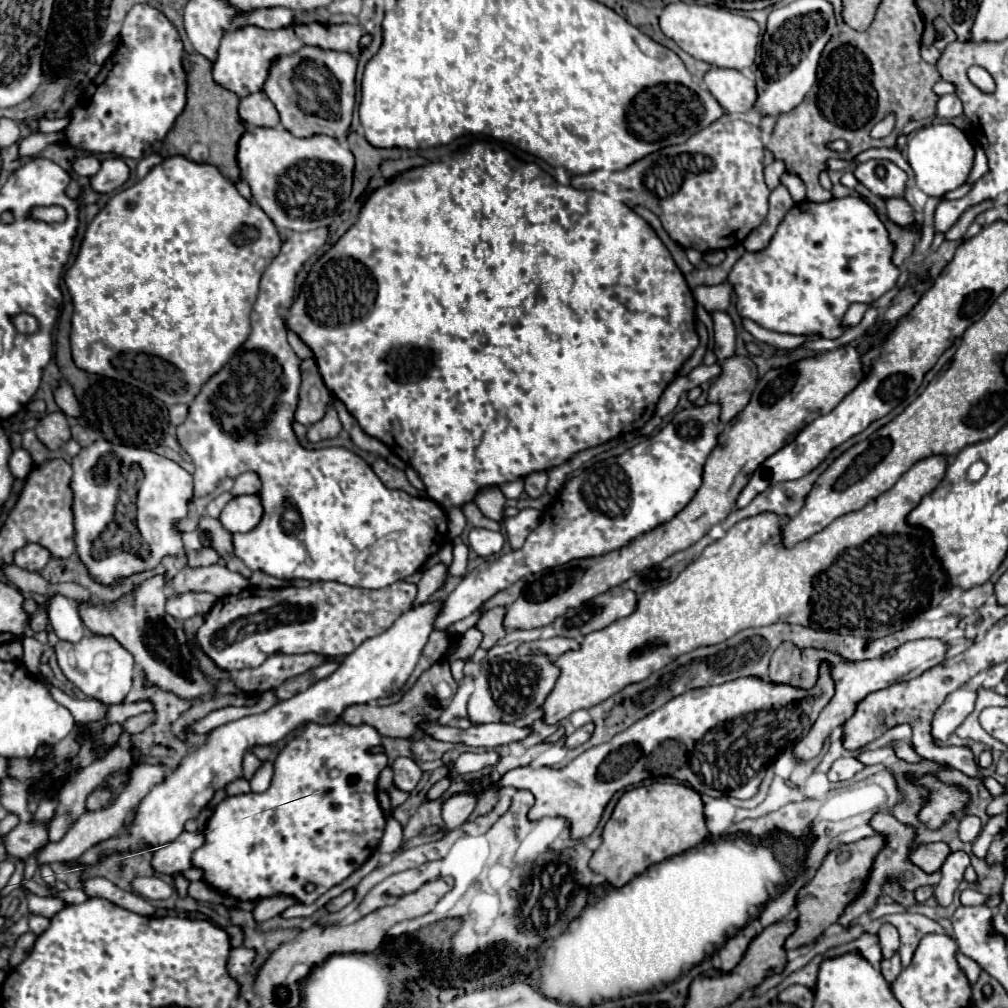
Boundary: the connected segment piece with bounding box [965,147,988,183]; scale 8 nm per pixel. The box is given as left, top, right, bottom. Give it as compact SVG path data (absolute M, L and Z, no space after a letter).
M975 147L975 163L973 163L973 169L971 169L971 173L969 173L965 183L975 183L981 175L985 175L987 172L988 160L985 157L985 151L983 151L983 147Z

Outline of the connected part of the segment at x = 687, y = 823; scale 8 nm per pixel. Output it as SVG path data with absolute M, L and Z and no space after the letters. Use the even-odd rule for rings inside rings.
M653 783L625 791L603 829L603 843L593 853L589 867L607 877L613 887L623 887L653 863L679 855L707 837L701 795L681 783Z

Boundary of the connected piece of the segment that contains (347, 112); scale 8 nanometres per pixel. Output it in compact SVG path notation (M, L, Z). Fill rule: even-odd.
M303 47L295 55L279 57L273 63L269 79L265 83L265 93L275 103L283 127L295 137L329 135L333 139L341 139L343 135L347 135L351 125L351 113L355 105L355 69L357 59L353 55L339 51L319 51L317 47Z

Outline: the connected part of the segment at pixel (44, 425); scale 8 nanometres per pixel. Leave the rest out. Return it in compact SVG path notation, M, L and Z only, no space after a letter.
M61 411L45 415L45 417L37 423L35 433L37 433L39 441L41 441L47 449L51 449L51 451L61 449L61 447L71 439L71 431L69 431L69 425L67 425L67 417L65 417Z

